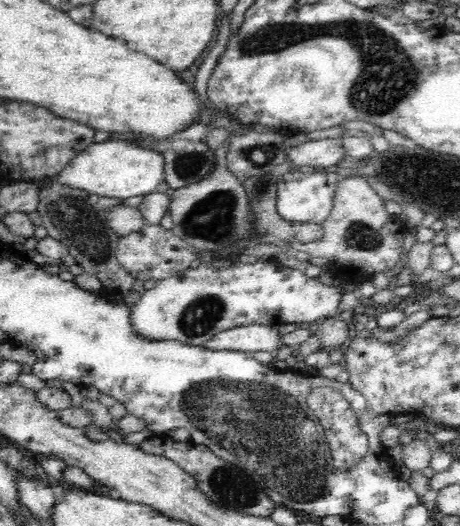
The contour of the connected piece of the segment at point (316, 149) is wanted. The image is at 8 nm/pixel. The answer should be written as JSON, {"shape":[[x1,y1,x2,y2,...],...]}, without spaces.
{"shape":[[327,138,308,140,305,143,291,147,287,159,291,161,292,169,333,170,344,157,345,149,342,138]]}

